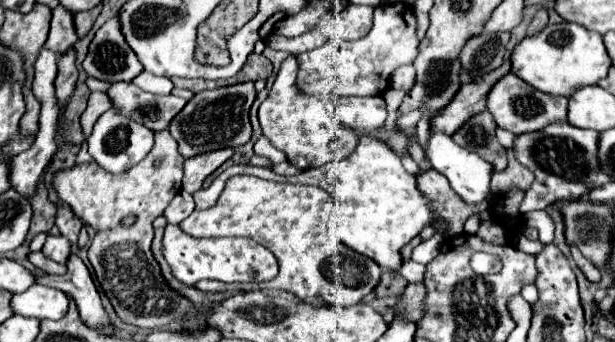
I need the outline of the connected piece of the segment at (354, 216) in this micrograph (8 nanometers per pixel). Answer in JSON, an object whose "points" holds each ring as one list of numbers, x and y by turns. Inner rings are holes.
{"points":[[363,136,363,138,359,138,359,144,349,158,339,160,339,162,329,162,319,168,309,168,309,170,301,172,299,176,287,178,287,176,275,174,271,168,259,168,259,166,249,166,249,164,231,166,225,172,221,172,211,182,209,188,201,188,199,192,195,192,193,198,195,198,197,210,211,208,217,202,221,190,225,188,225,182,235,174,249,174,249,176,257,176,257,178,273,180,273,182,285,180,285,182,293,182,293,184,319,186,333,196,333,198,329,198,329,208,331,208,329,218,319,220,319,226,325,226,325,238,343,240,349,248,375,260,381,268,399,272,399,268,401,268,399,250,413,236,417,236,425,226,433,226,439,234,445,232,445,224,441,224,441,226,435,224,435,214,431,210,429,200,417,190,417,182,413,176,415,172,417,172,417,164,413,162,411,156,405,154,403,158,399,158,387,142,383,142,379,138],[403,168,411,174,407,174],[333,200,335,200,335,210,337,210,339,218,333,218]]}

